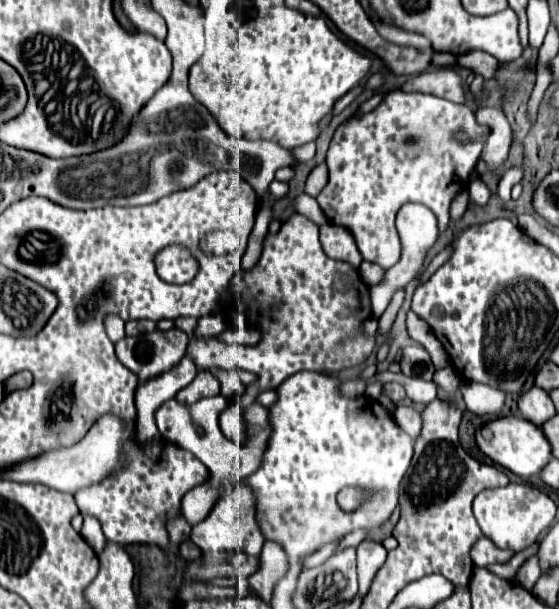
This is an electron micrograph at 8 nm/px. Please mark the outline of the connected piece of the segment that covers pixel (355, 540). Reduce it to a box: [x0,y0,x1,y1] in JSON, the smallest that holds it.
[336,531,366,551]

